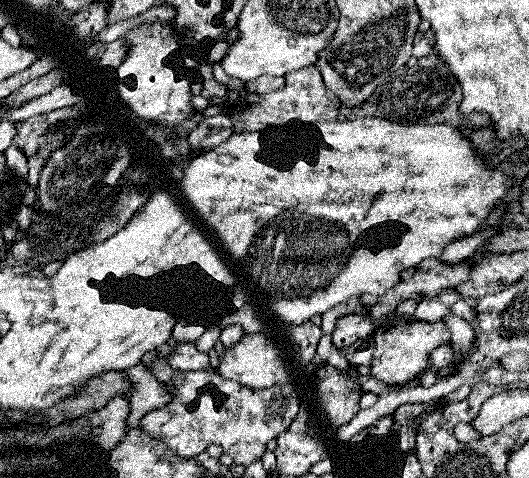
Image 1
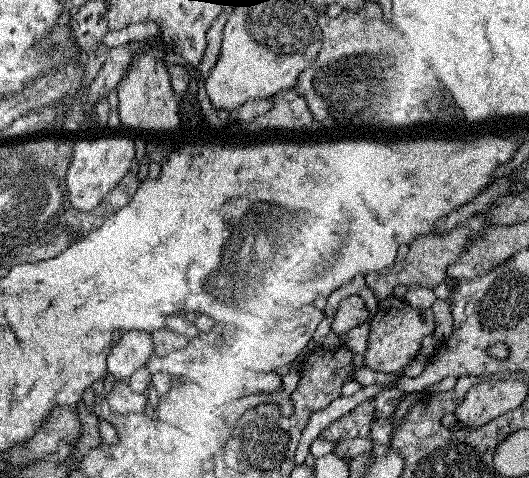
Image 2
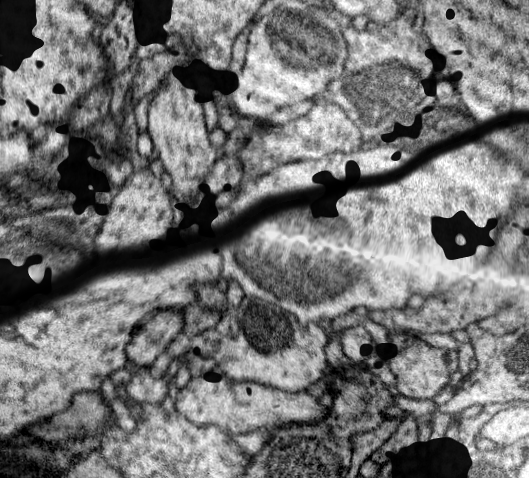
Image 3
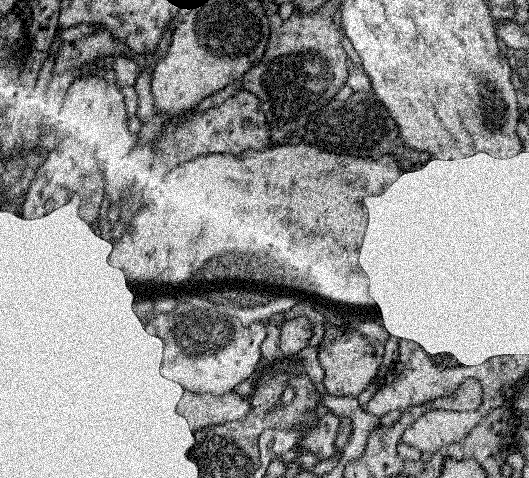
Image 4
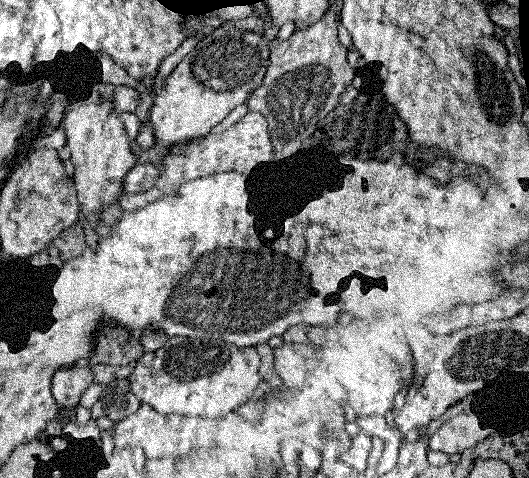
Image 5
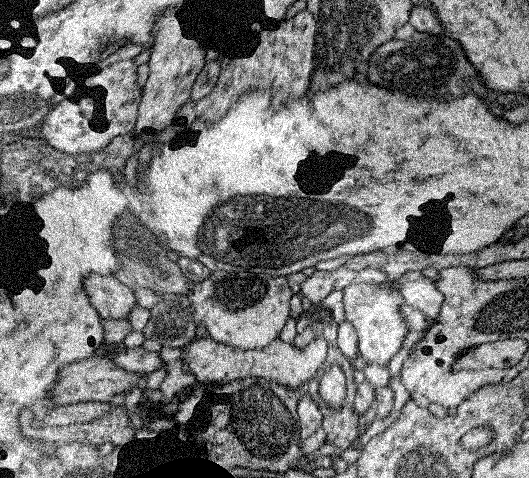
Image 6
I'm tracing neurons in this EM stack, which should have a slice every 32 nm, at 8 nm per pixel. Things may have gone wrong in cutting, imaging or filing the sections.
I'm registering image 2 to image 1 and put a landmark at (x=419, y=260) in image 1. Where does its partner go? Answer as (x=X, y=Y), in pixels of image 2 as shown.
(x=410, y=235)

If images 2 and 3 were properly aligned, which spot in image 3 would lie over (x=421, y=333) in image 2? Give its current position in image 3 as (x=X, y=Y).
(x=445, y=368)

